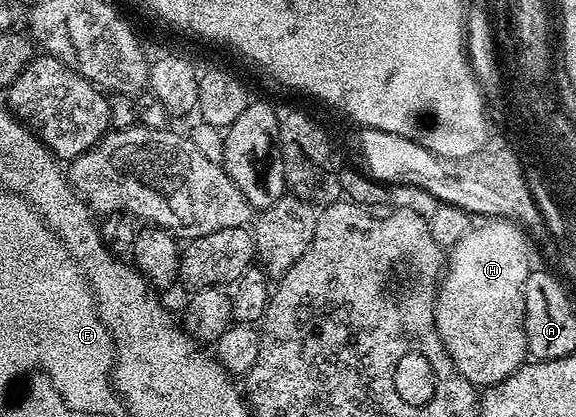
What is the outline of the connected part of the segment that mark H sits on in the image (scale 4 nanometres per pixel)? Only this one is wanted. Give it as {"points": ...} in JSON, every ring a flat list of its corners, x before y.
{"points":[[486,220,483,222,483,226,475,225,473,228,467,230,462,235,462,239,449,251,448,261,445,263,444,273,441,275,440,285,437,287,434,299,434,323,438,329,440,340,444,344,444,348,448,352,448,356,452,360,454,367,476,388,498,386,505,378,512,376,512,372,519,370,527,361,528,351,526,349,526,329,524,328,526,313,524,312,524,292,522,289,528,280,528,272,532,267,528,262,528,256,531,254,529,240,522,226,510,220]]}

